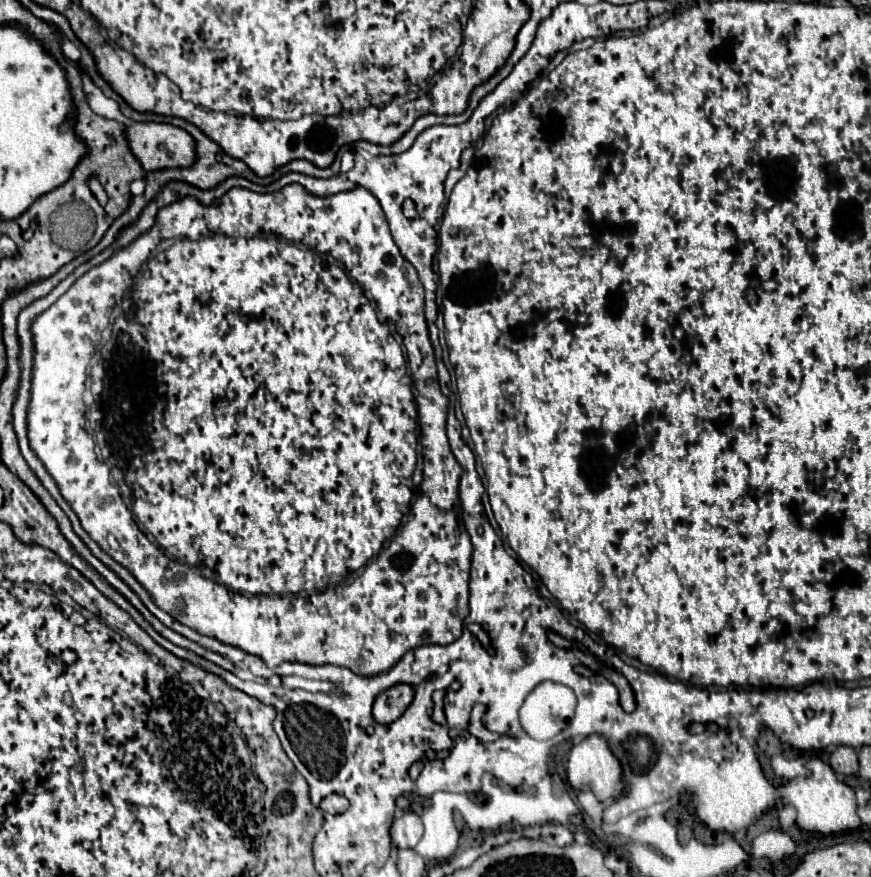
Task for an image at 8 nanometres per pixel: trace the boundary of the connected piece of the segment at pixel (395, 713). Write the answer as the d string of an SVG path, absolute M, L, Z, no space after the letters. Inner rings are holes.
M395 684L395 686L387 688L385 692L381 692L375 698L373 718L379 724L395 722L407 710L407 706L413 702L413 696L415 696L415 692L409 684Z

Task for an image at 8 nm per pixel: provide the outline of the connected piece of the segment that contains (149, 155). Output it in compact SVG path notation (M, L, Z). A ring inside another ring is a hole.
M131 124L127 126L127 140L131 152L147 172L163 168L189 168L189 164L197 160L197 152L193 152L193 136L171 124ZM163 138L175 140L163 146Z

